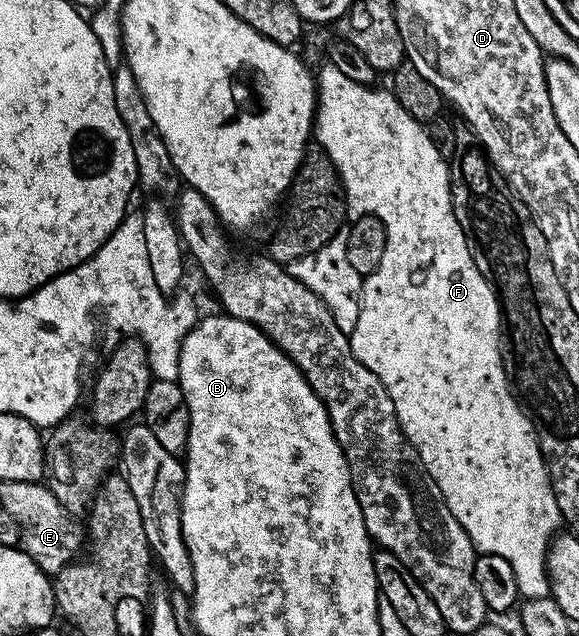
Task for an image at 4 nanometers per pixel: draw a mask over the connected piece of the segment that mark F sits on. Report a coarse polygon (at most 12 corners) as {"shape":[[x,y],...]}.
{"shape":[[331,63],[312,133],[378,217],[352,351],[475,550],[563,528],[447,158]]}

